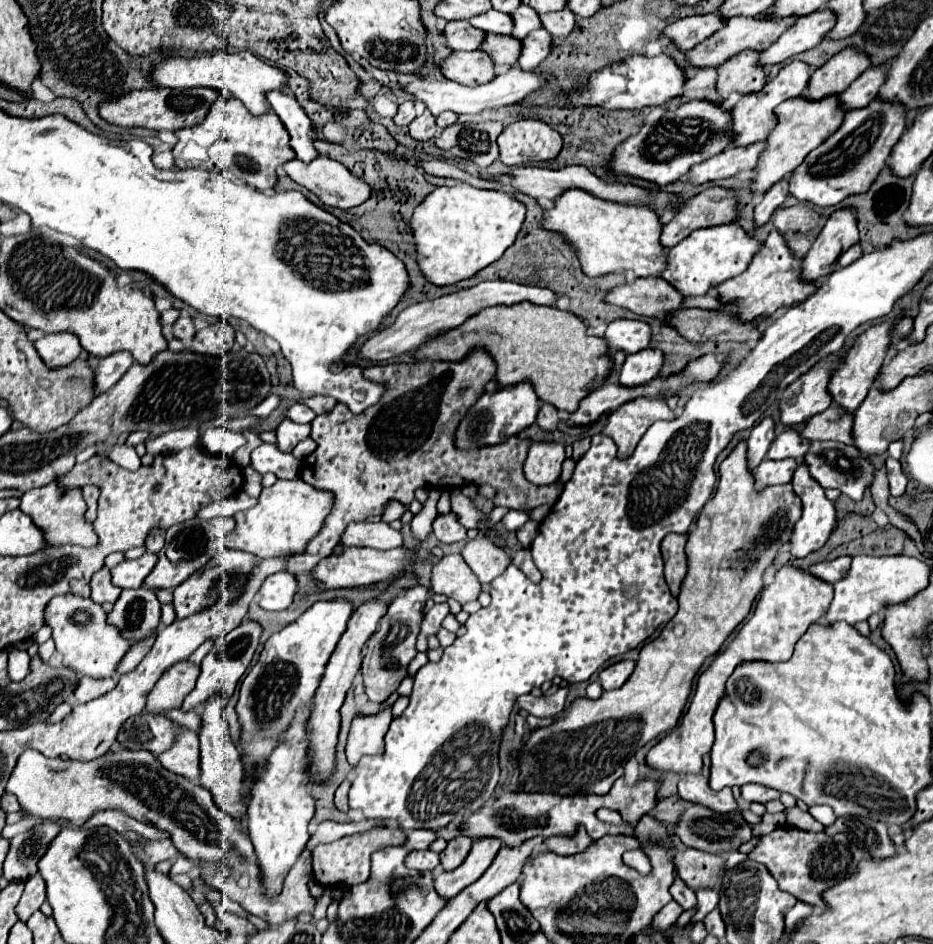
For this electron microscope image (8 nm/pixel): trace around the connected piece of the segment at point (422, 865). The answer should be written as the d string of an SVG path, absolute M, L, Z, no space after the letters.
M419 850L419 852L411 852L405 860L407 868L417 870L417 872L433 872L439 866L439 854L431 852L431 850Z

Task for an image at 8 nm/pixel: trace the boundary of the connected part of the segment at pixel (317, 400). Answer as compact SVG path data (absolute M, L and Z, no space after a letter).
M307 396L301 400L305 406L309 406L315 414L325 414L325 412L331 412L333 406L337 404L333 398L327 398L327 396Z

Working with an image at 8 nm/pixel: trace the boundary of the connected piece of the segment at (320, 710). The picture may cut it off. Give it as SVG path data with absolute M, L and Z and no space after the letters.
M395 588L389 590L389 594L381 594L377 598L371 598L367 602L363 602L353 616L349 618L347 630L341 636L333 656L329 658L329 664L325 668L325 674L321 678L321 684L315 692L315 706L313 706L313 714L309 718L309 738L311 738L311 746L317 746L317 754L313 756L313 774L317 776L317 780L325 780L331 776L333 766L335 766L335 746L337 746L337 734L339 734L339 724L341 724L341 716L339 716L339 708L343 706L345 700L345 692L351 686L353 676L359 672L361 668L361 650L365 646L365 642L369 640L369 636L377 630L377 624L381 620L381 616L385 616L385 608L389 608L389 600L393 600L395 596Z

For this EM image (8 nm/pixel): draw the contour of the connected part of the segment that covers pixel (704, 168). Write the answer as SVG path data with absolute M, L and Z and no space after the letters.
M763 142L751 144L747 148L727 148L725 152L695 164L689 174L687 174L687 182L691 182L693 186L701 186L705 182L713 182L713 180L723 180L723 178L731 178L741 170L749 170L757 164L757 156L763 152Z

